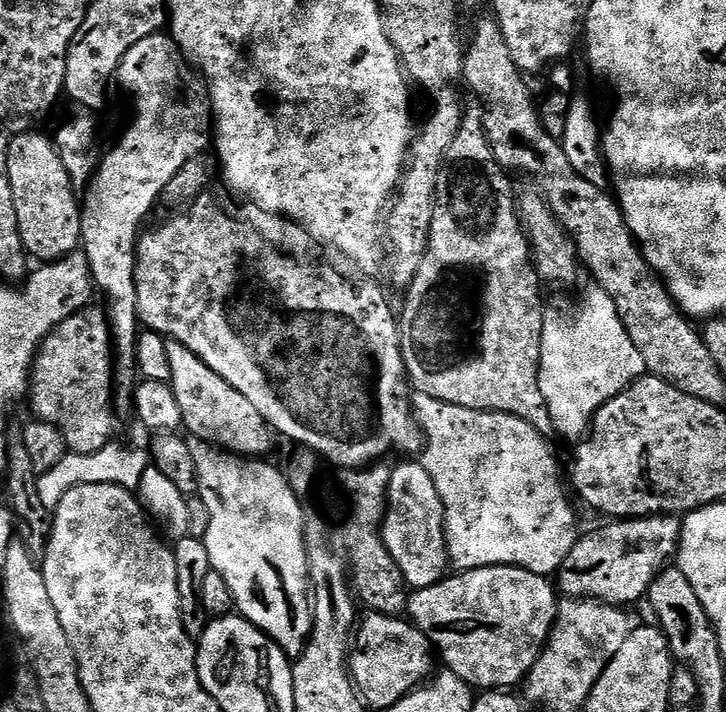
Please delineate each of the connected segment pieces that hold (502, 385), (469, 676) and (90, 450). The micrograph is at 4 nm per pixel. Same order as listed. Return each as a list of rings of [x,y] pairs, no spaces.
[[[469,111],[465,115],[462,126],[458,130],[458,138],[444,159],[442,174],[438,178],[438,190],[434,202],[434,218],[430,226],[430,238],[428,249],[422,258],[422,266],[418,266],[418,274],[414,282],[406,290],[408,296],[404,300],[404,313],[398,316],[400,325],[400,349],[404,355],[404,369],[408,371],[411,387],[416,392],[425,392],[430,398],[438,398],[450,406],[462,406],[466,410],[478,410],[479,412],[505,412],[511,416],[517,416],[526,421],[534,430],[545,434],[553,431],[550,410],[546,406],[546,398],[542,398],[542,390],[538,382],[538,370],[540,369],[540,351],[542,350],[542,330],[544,329],[544,314],[546,303],[540,297],[540,284],[542,277],[536,271],[534,257],[528,243],[528,234],[524,231],[524,225],[520,223],[518,211],[517,193],[512,193],[512,184],[508,181],[509,173],[494,158],[494,150],[488,141],[488,135],[484,133],[484,117],[479,111]]]
[[[499,564],[493,568],[475,568],[469,572],[448,574],[434,586],[415,589],[409,595],[406,616],[411,623],[415,624],[420,633],[438,649],[439,659],[440,656],[444,659],[443,667],[447,671],[458,674],[458,678],[462,678],[476,690],[512,690],[515,689],[515,684],[516,687],[523,685],[524,680],[528,677],[529,670],[534,666],[534,662],[538,662],[545,644],[548,643],[548,637],[552,633],[552,628],[556,624],[557,605],[558,592],[549,577],[539,576],[525,568],[512,568],[508,564]]]
[[[103,307],[81,308],[44,339],[32,362],[31,396],[31,415],[57,428],[68,452],[94,454],[117,439],[112,330]]]

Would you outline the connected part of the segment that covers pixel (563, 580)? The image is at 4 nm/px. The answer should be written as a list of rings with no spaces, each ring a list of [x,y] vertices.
[[[653,514],[643,518],[616,518],[605,528],[596,528],[577,539],[574,550],[562,562],[558,573],[558,588],[565,597],[588,597],[602,603],[619,606],[639,605],[647,597],[657,572],[677,555],[680,546],[681,521],[672,514]]]

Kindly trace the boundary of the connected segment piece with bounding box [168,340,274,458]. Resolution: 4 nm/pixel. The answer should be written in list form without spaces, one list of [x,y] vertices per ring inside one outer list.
[[[168,340],[168,353],[170,354],[170,381],[174,390],[174,398],[178,398],[178,406],[182,410],[182,425],[188,436],[196,436],[202,442],[211,444],[214,448],[219,448],[225,452],[230,452],[234,456],[243,456],[245,458],[264,458],[269,454],[272,448],[272,439],[274,433],[270,425],[262,418],[262,414],[258,414],[258,410],[246,398],[242,398],[242,394],[238,394],[238,390],[234,390],[234,386],[230,386],[230,382],[226,382],[226,378],[218,378],[218,374],[214,374],[214,370],[210,370],[210,366],[206,366],[206,362],[202,362],[202,358],[198,358],[198,354],[194,354],[194,350],[188,350],[186,346],[179,344],[176,340]]]

